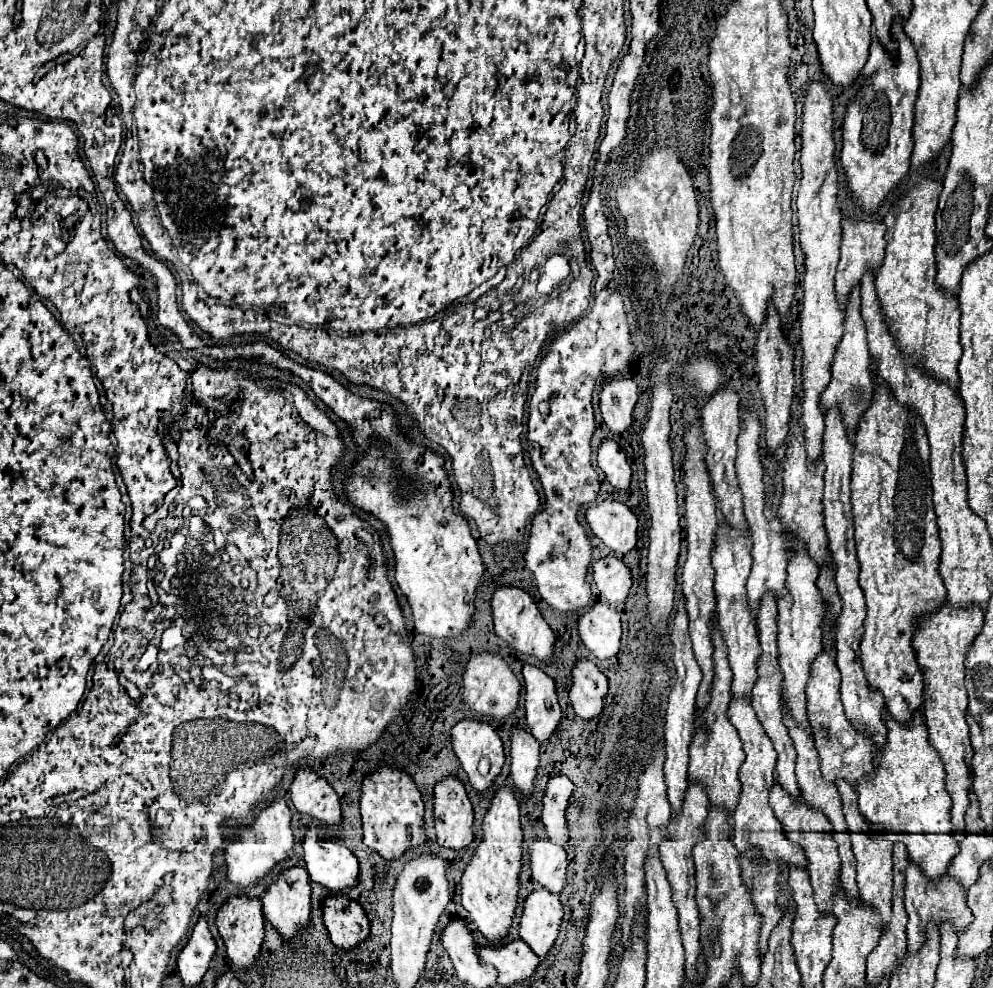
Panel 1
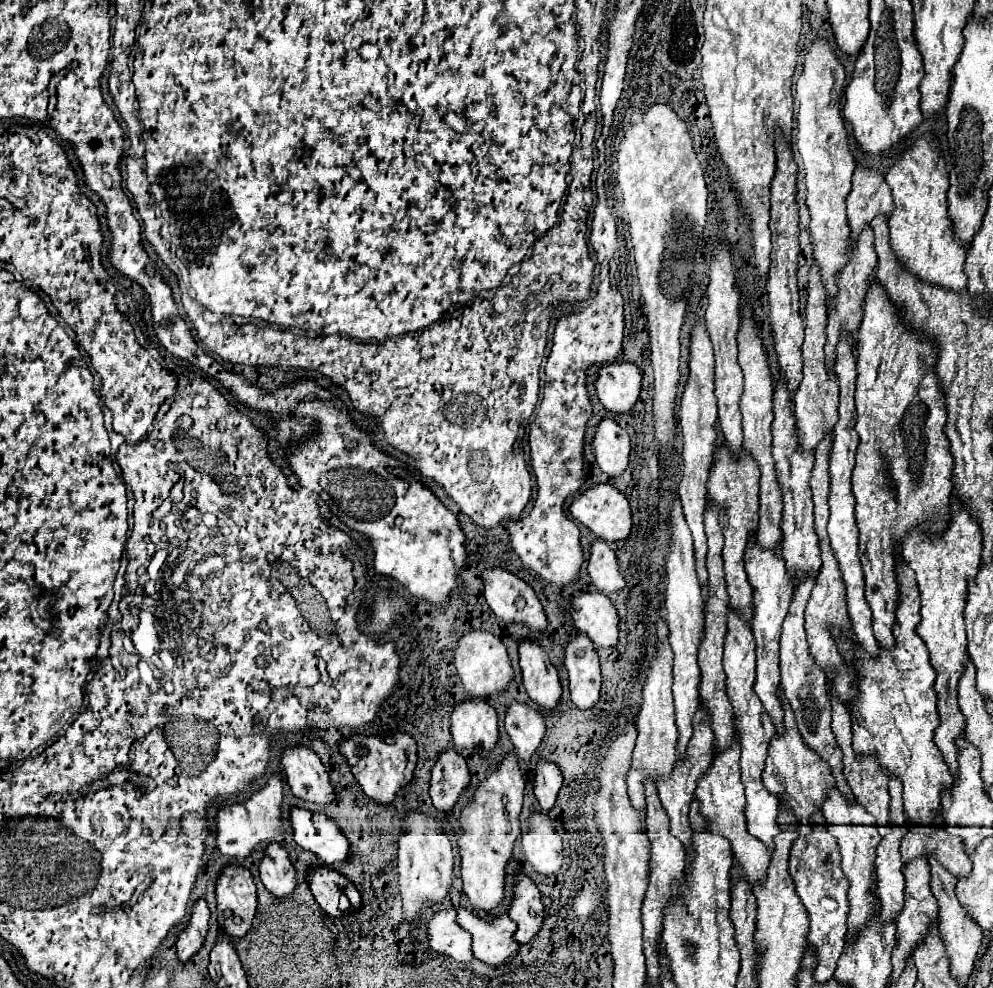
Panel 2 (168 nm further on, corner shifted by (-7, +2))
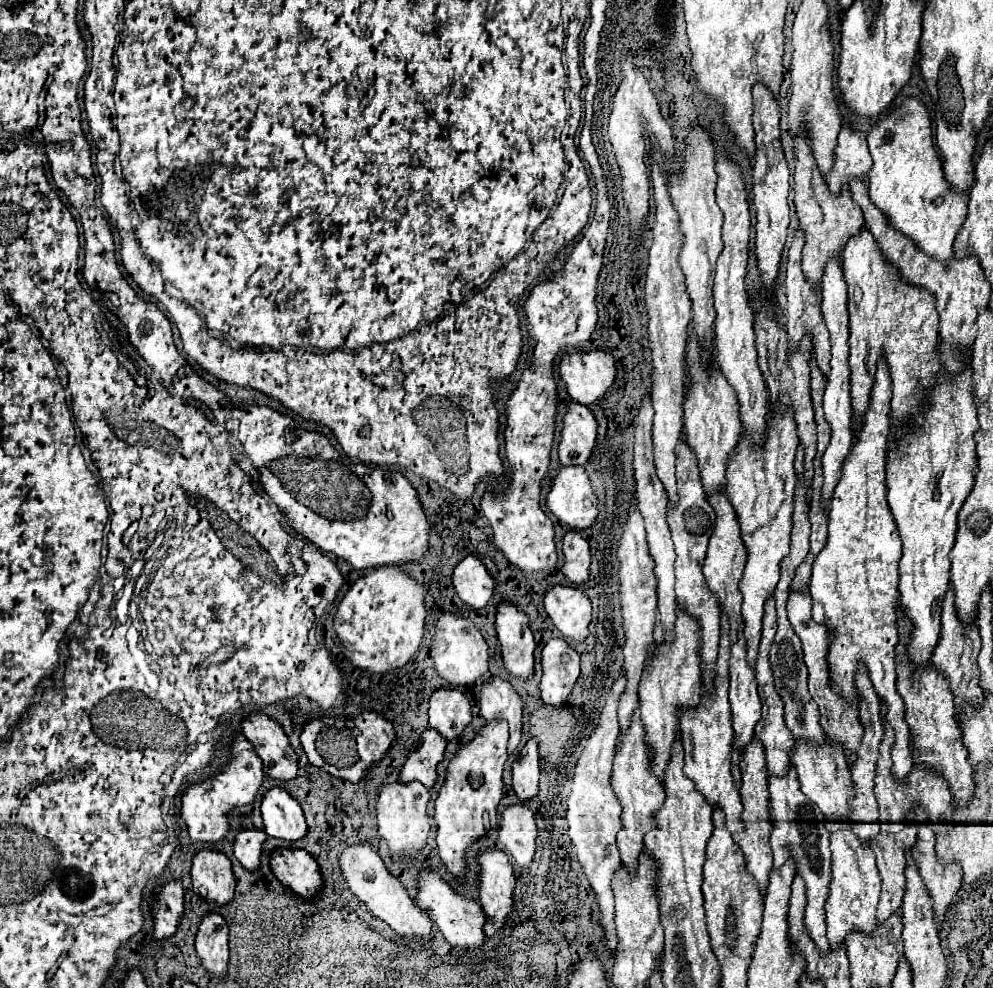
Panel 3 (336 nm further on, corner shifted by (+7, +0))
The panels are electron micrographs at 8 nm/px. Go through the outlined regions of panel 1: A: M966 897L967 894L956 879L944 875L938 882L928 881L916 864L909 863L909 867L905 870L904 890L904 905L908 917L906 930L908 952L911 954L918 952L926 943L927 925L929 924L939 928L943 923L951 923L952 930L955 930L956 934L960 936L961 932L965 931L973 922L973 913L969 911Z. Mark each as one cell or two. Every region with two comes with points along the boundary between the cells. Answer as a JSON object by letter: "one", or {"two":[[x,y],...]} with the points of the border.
{"A":"one"}

